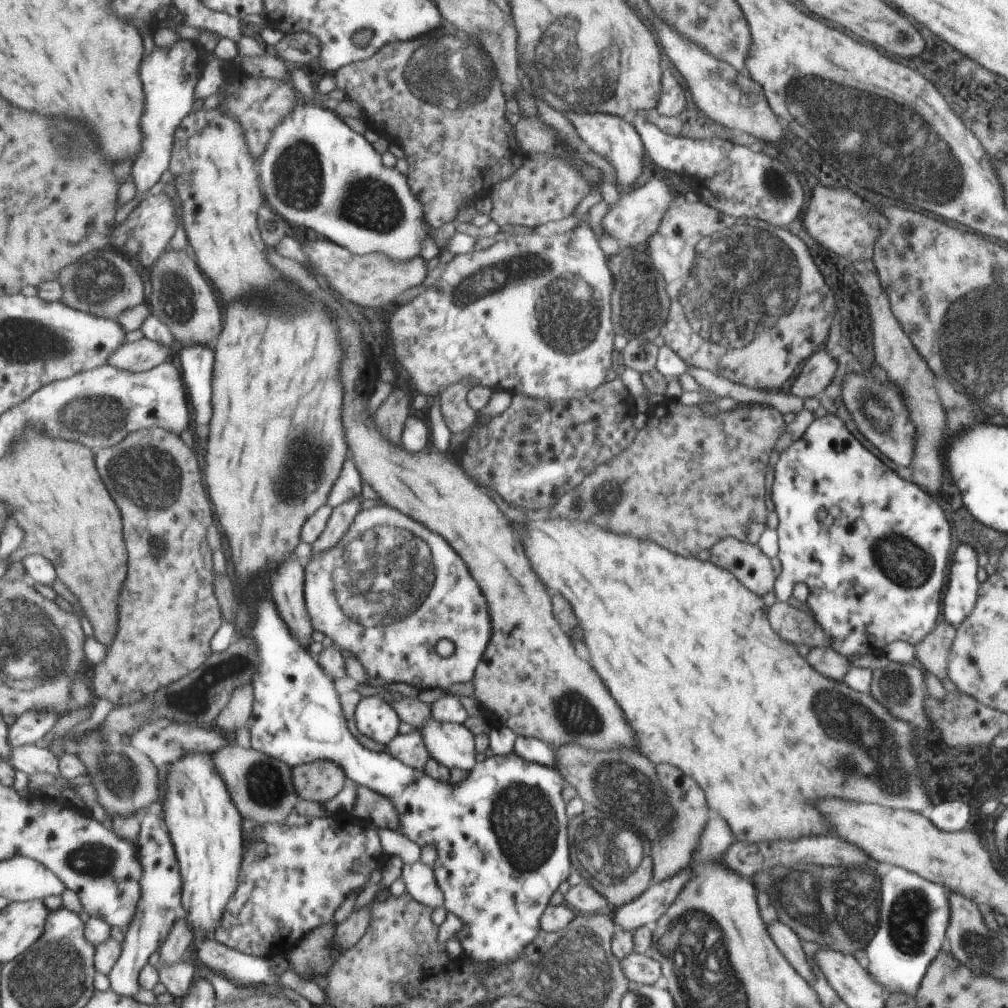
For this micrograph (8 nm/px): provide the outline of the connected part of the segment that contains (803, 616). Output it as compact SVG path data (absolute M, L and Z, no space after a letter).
M775 601L767 610L769 624L779 638L793 644L806 644L809 647L829 648L831 640L814 618L803 609L791 607L785 601Z

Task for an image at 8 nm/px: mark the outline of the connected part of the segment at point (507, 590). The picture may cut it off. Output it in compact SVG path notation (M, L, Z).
M333 315L333 322L341 328L341 340L345 343L345 358L341 364L341 380L345 387L345 436L353 462L359 471L362 482L365 482L387 506L412 518L427 530L439 534L460 555L469 568L473 568L473 576L477 576L477 584L485 588L485 600L489 600L489 608L493 608L493 644L489 644L489 652L485 652L485 660L477 664L477 680L472 680L477 703L487 712L499 714L503 724L509 726L517 735L529 736L542 740L551 747L563 744L579 744L581 748L592 750L611 750L617 748L635 749L636 733L621 716L621 710L615 704L616 699L609 696L597 674L585 660L579 660L573 654L569 638L559 630L554 616L551 616L551 603L547 589L537 580L537 576L529 568L527 554L523 554L519 540L513 538L513 530L509 528L507 518L501 514L499 507L492 498L483 491L462 469L458 457L452 452L440 452L430 447L415 454L409 454L400 444L393 444L379 429L367 422L367 392L363 390L359 376L365 376L365 360L361 354L361 328L352 318Z

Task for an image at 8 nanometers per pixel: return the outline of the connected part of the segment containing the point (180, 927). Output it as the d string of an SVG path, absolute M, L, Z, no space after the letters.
M182 912L174 924L172 931L169 933L165 944L160 948L158 966L181 962L183 960L183 954L193 944L193 940L197 940L197 937L198 935L195 934L193 928L187 924L187 918Z

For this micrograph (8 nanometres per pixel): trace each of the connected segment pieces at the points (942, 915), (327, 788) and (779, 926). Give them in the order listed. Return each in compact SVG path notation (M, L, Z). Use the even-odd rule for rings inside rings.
M895 866L883 874L879 882L881 882L881 886L879 886L881 902L879 902L878 925L864 950L865 956L867 956L866 971L875 978L878 985L885 988L886 993L915 996L927 967L946 945L945 931L949 922L947 895L949 891L941 884L925 880L914 872Z
M316 760L292 769L299 798L320 804L335 798L350 783L341 765L333 761Z
M779 920L777 922L770 922L767 930L775 941L777 948L784 954L792 967L805 980L808 980L809 984L814 984L815 975L805 959L805 954L803 954L797 935Z

